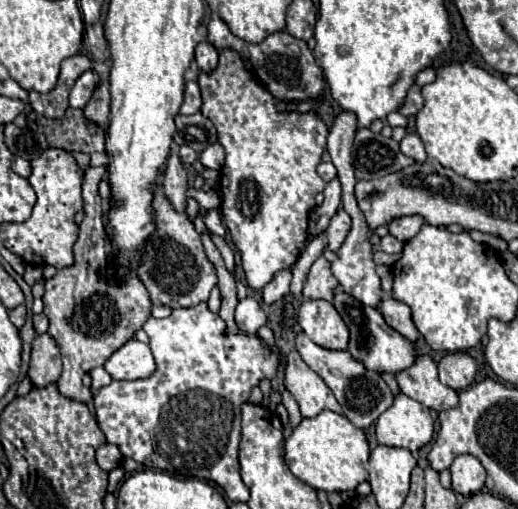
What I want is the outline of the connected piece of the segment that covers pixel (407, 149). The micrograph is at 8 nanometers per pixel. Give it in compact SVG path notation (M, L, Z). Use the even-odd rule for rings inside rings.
M406 134L400 142L400 152L416 162L426 162L426 150L418 134Z

